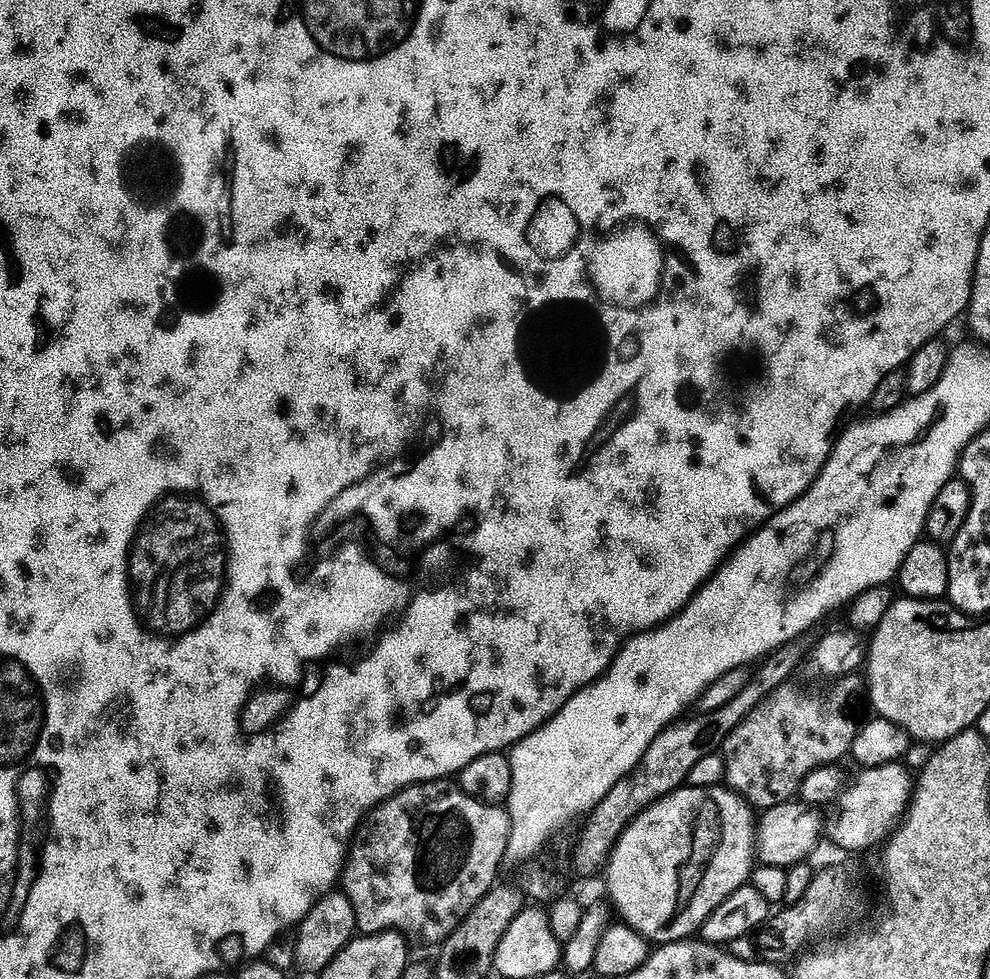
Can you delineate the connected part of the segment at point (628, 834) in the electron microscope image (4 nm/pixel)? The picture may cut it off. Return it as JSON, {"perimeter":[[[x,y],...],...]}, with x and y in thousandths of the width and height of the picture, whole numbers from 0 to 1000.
{"perimeter":[[[692,803],[685,805],[683,808],[671,813],[663,821],[659,821],[639,838],[638,843],[631,848],[626,854],[626,859],[622,861],[622,866],[618,869],[618,875],[612,884],[612,896],[614,895],[614,911],[617,922],[620,924],[621,931],[626,931],[625,939],[633,944],[635,948],[639,948],[644,954],[648,954],[651,959],[660,965],[684,964],[687,960],[693,960],[702,957],[704,953],[710,949],[713,938],[717,938],[717,934],[721,934],[721,930],[725,930],[725,925],[729,925],[729,921],[733,921],[733,917],[737,913],[741,913],[741,909],[753,906],[757,902],[756,894],[760,891],[760,882],[763,884],[766,878],[764,869],[764,855],[766,853],[766,838],[762,832],[762,826],[755,817],[745,809],[739,808],[734,803],[724,803],[719,805],[699,805]]]}

